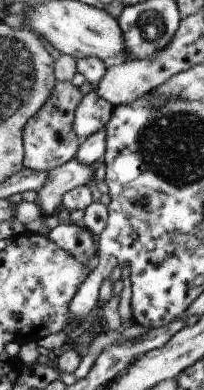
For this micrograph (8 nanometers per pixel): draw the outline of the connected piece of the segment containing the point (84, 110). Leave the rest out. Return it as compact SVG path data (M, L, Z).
M94 89L84 95L77 108L74 123L74 129L81 140L91 137L93 133L106 127L106 124L112 120L115 108L109 101L99 97Z

